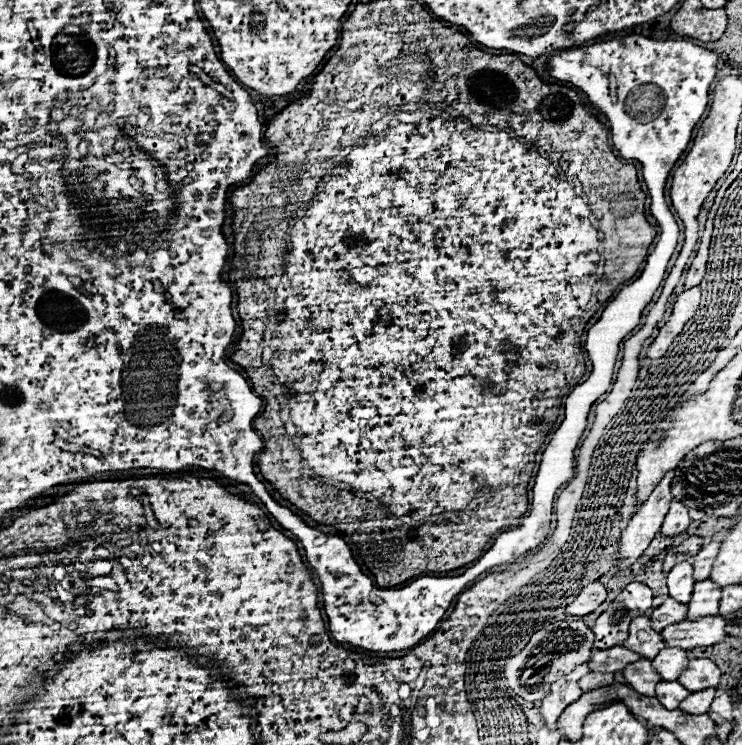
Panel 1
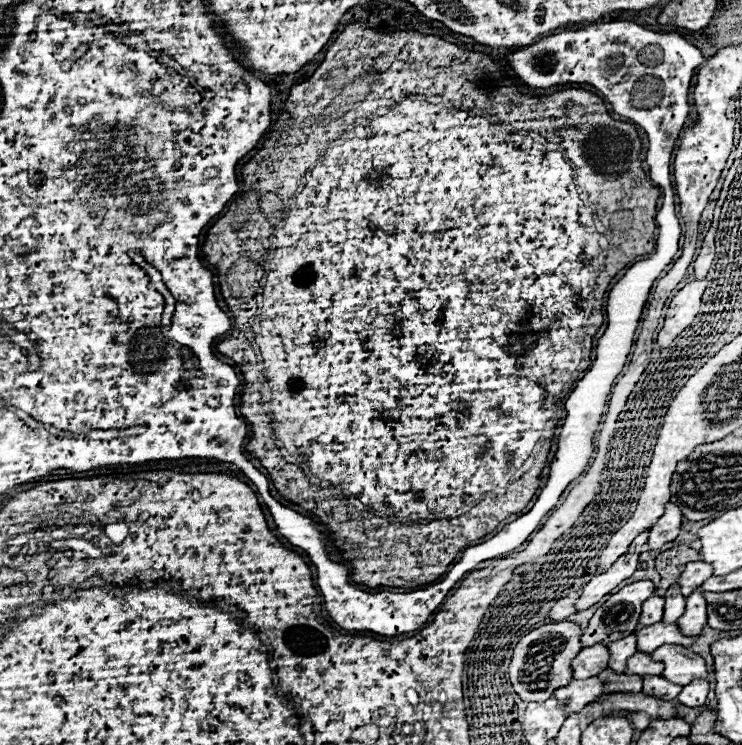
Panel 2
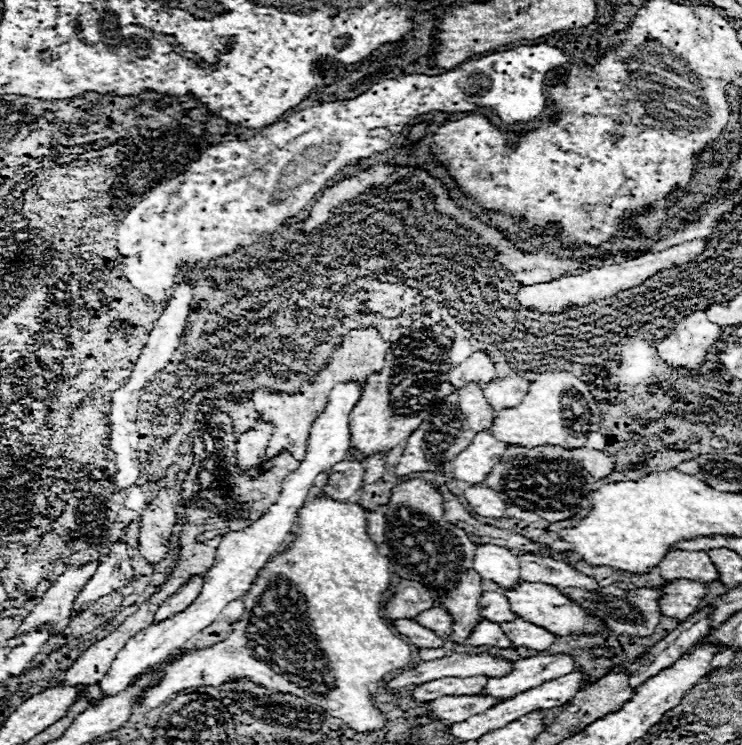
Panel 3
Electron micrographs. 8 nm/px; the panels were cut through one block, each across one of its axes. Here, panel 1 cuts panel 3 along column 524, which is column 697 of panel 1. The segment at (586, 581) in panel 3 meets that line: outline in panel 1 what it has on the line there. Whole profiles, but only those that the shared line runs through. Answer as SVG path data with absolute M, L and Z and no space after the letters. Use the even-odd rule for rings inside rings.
M712 542L708 546L704 546L696 556L694 556L694 580L706 580L710 576L710 570L712 570L712 562L714 562L714 556L718 554L718 548L720 548L720 542Z

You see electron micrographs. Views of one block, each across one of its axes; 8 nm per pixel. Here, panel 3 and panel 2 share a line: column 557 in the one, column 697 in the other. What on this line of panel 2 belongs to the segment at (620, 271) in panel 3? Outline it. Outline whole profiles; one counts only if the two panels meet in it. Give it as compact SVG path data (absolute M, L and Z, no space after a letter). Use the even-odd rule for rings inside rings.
M704 278L704 280L688 282L682 290L678 290L678 294L672 298L668 306L666 324L656 336L660 348L668 348L672 340L678 338L682 330L686 330L692 324L692 320L700 314L700 304L706 288L708 288L708 280Z

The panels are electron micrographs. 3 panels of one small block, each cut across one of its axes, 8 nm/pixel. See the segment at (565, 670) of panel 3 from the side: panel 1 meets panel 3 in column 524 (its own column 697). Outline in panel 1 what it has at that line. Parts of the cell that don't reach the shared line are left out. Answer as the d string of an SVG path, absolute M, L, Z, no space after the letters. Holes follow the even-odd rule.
M690 658L678 682L690 688L690 692L696 692L702 688L716 688L720 682L720 670L708 658Z

